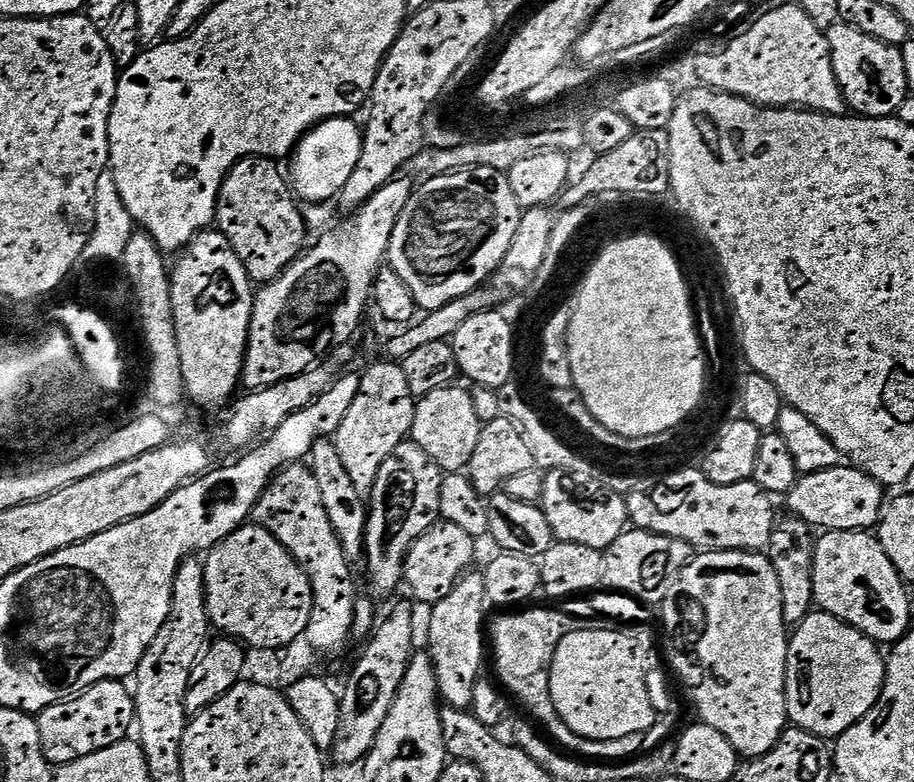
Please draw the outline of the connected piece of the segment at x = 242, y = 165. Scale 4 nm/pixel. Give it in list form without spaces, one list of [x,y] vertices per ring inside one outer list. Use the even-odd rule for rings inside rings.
[[[263,156],[239,160],[222,182],[216,203],[215,223],[230,246],[234,246],[236,257],[246,266],[248,279],[253,282],[276,280],[302,255],[309,243],[309,225],[306,216],[300,213],[301,205],[290,191],[285,173],[283,176],[272,164],[275,163]]]

